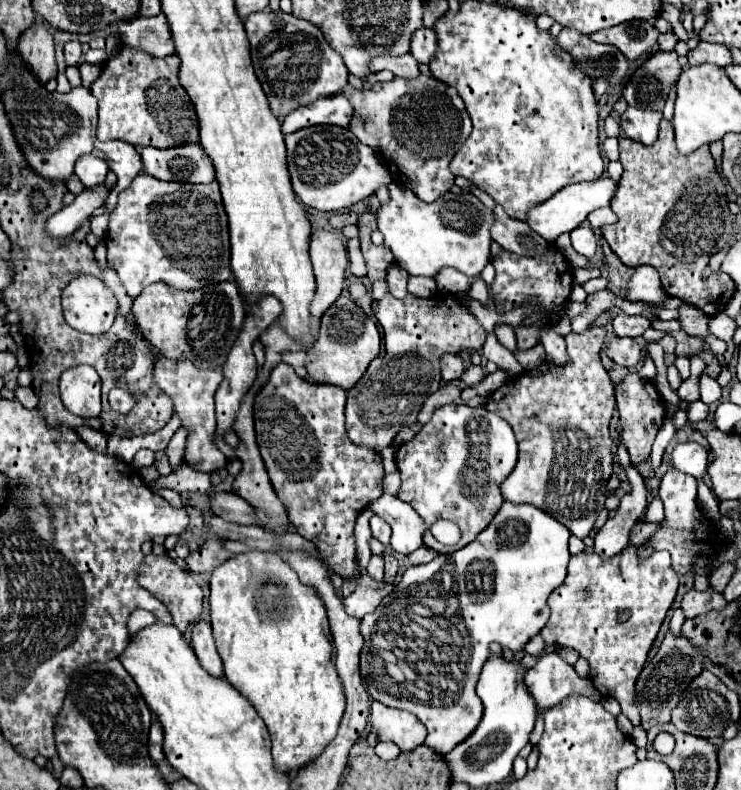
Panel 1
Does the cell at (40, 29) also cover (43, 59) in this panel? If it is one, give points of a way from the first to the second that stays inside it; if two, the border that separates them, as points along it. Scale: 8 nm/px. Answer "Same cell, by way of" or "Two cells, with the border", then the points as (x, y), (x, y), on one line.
Same cell, by way of (35, 55)

